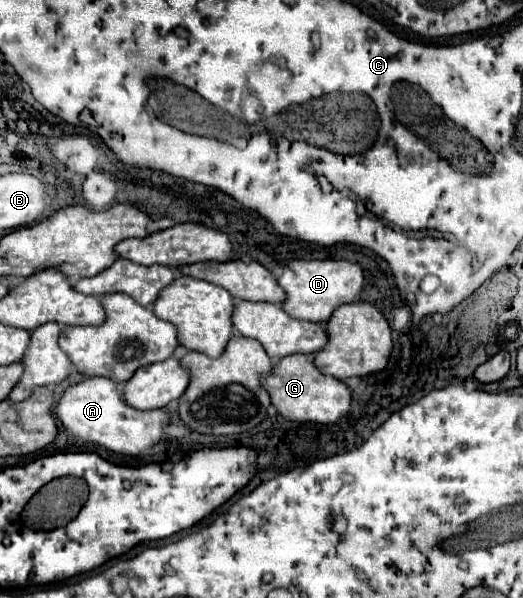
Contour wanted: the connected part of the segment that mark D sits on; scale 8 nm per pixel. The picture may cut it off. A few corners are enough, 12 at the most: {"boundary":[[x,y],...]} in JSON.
{"boundary":[[349,261],[283,267],[277,283],[293,319],[325,323],[351,303],[363,271]]}

